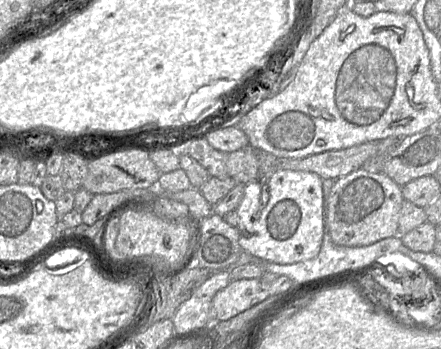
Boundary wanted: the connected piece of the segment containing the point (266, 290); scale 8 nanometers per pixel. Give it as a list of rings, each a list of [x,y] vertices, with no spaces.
[[[260,279],[232,280],[213,298],[215,321],[228,320],[270,297],[270,285]]]

